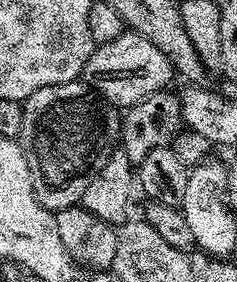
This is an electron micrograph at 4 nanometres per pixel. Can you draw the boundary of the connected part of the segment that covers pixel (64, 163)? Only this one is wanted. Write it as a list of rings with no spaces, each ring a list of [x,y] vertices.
[[[81,79],[43,87],[32,93],[23,104],[25,106],[23,131],[19,144],[29,164],[33,190],[37,192],[37,201],[44,209],[50,211],[66,209],[78,204],[83,191],[87,191],[87,183],[95,179],[99,167],[107,163],[107,159],[118,144],[121,131],[118,110]]]

